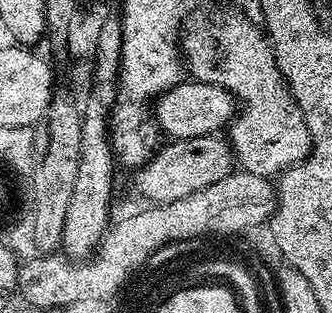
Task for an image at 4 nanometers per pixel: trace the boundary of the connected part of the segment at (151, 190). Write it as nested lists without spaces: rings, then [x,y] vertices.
[[[221,134],[192,137],[191,139],[170,139],[163,142],[148,162],[137,168],[134,187],[151,204],[180,201],[208,185],[221,181],[235,170],[234,150]]]

